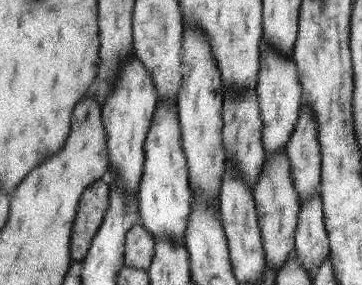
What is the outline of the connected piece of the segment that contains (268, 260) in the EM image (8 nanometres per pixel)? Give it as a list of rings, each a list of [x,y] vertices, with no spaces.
[[[284,151],[270,155],[258,182],[252,186],[257,221],[263,241],[266,267],[281,269],[289,261],[295,249],[295,227],[299,213],[299,193],[294,183],[290,157]]]

